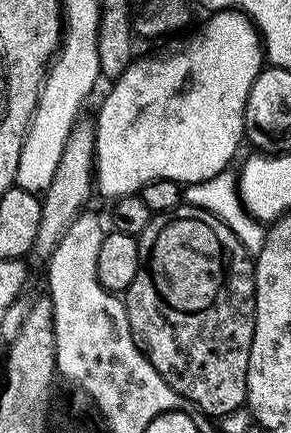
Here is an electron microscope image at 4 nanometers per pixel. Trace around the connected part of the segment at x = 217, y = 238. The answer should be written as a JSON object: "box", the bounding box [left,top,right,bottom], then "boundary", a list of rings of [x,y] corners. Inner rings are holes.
{"box":[124,204,254,416],"boundary":[[[180,204],[176,208],[166,210],[162,214],[154,214],[148,228],[138,238],[140,252],[140,268],[136,268],[136,280],[124,292],[126,315],[132,336],[142,350],[142,355],[160,372],[160,376],[175,392],[190,401],[193,406],[207,416],[214,414],[230,414],[233,410],[243,409],[248,384],[248,352],[252,352],[252,336],[254,335],[254,264],[251,255],[247,254],[240,240],[212,212],[200,207]]]}

